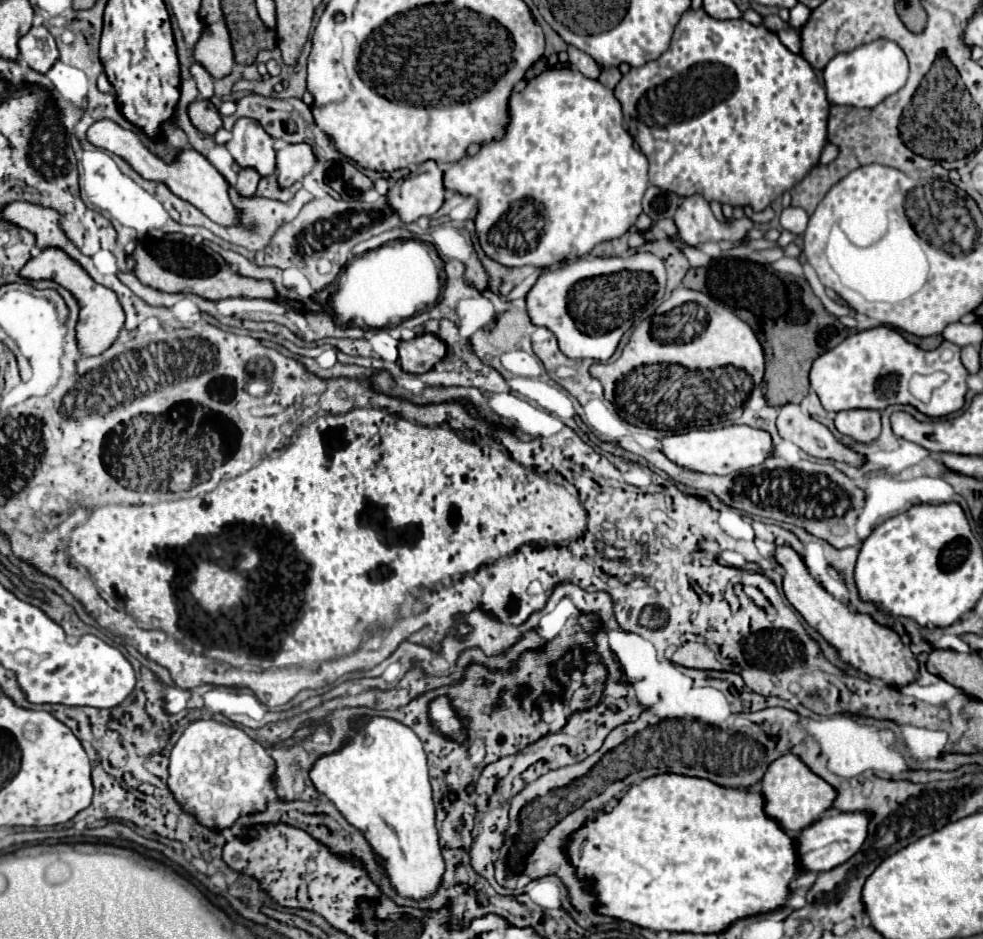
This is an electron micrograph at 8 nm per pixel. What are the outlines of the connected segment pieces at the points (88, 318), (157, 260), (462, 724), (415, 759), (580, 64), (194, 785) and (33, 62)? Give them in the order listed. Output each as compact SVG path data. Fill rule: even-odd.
M45 248L39 256L31 258L23 270L21 276L27 280L39 280L39 278L49 278L55 280L57 284L65 286L81 304L81 312L79 312L79 322L77 322L77 342L79 348L85 356L99 356L103 354L107 348L111 348L111 344L117 340L119 332L125 326L125 310L117 298L117 294L113 294L113 290L97 284L77 262L73 262L73 258L69 258L69 254L65 254L63 250L53 250L53 248Z
M167 234L163 242L153 238L139 240L133 258L135 258L135 276L141 280L141 284L163 292L191 292L215 302L225 298L263 298L263 300L275 300L297 312L303 310L301 302L281 298L269 280L255 280L237 274L217 252L213 252L207 246L193 244L193 240L183 234Z
M447 694L437 696L437 698L433 698L433 700L429 702L427 718L429 718L431 728L433 728L437 734L441 734L443 738L453 740L453 742L457 742L457 744L469 744L469 728L467 728L467 724L469 724L471 720L469 720L467 716L463 716L463 714L453 706L453 702L451 702L451 698L449 698Z
M361 716L357 718L353 730L355 734L339 750L317 758L313 770L309 770L309 778L315 790L331 800L345 816L345 820L365 834L373 850L381 856L385 872L389 874L395 890L405 898L427 898L437 890L445 872L445 864L437 842L435 806L431 800L427 756L423 752L423 744L409 726L385 716Z
M569 46L569 64L571 64L571 68L579 70L583 76L593 78L593 80L597 80L599 74L601 74L597 62L589 54L585 54L585 52L581 52L581 50L573 48L573 46Z
M195 720L181 734L169 756L169 790L177 802L203 826L225 830L239 816L265 810L267 786L275 762L269 750L251 740L237 726L215 720Z
M33 26L21 40L19 40L21 58L37 72L47 72L53 62L59 58L55 38L45 26Z

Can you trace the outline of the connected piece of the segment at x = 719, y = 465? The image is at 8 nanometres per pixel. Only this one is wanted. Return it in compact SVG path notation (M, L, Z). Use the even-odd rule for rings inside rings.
M731 424L729 426L692 428L690 432L673 433L663 438L663 452L669 460L689 470L705 472L705 474L731 474L741 472L751 466L761 466L773 452L771 434L765 430L757 430L751 426Z

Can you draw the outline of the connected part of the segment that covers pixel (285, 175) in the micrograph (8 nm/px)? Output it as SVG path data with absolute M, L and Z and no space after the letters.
M305 142L293 146L287 144L281 150L277 150L277 174L281 186L291 186L293 182L311 174L315 166L317 156L311 146L305 146Z

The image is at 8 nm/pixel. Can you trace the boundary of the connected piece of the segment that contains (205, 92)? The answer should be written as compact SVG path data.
M193 62L191 64L191 76L195 78L201 96L209 100L213 96L213 78L211 78L211 74L199 62Z

